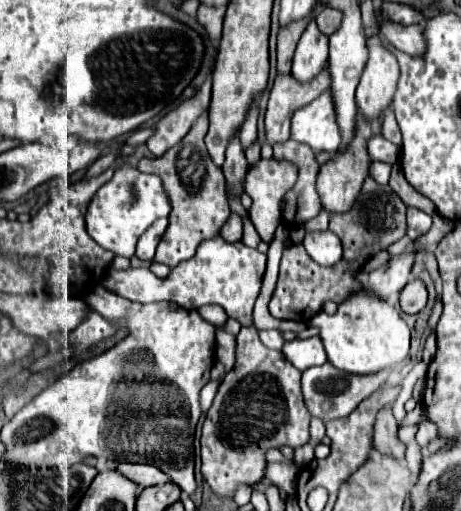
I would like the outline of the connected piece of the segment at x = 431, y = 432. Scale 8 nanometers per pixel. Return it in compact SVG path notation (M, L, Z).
M428 420L419 424L415 439L422 450L425 450L429 442L436 438L438 438L438 430L433 422Z

